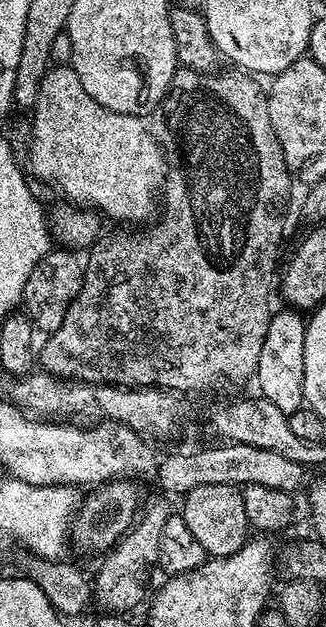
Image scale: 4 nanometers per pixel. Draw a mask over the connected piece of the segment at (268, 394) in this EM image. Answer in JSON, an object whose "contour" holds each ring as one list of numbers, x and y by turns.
{"contour":[[275,310,270,316,268,333,260,349,256,372,261,398,272,401,280,413,291,415,304,406,304,333,307,320,297,310]]}

